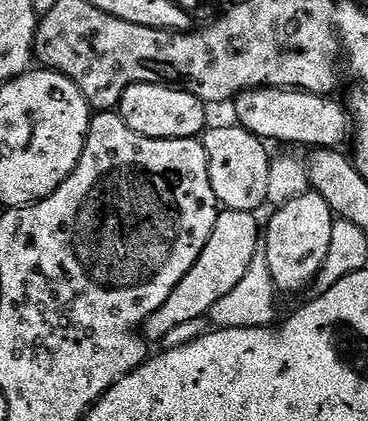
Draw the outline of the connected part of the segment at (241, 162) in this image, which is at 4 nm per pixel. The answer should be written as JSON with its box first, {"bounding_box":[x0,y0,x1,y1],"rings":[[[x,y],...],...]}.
{"bounding_box":[200,123,272,213],"rings":[[[237,123],[207,128],[200,140],[204,151],[208,151],[208,175],[222,209],[254,213],[267,204],[268,167],[272,160],[267,142]]]}

